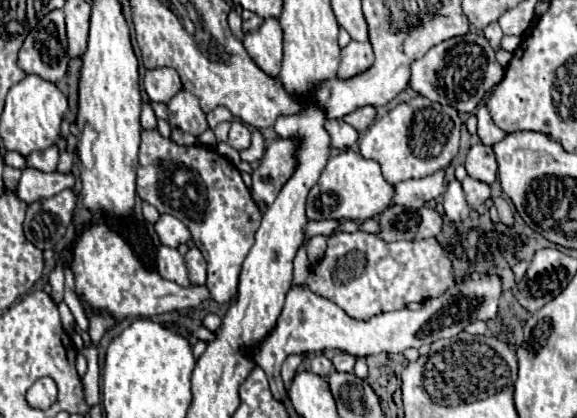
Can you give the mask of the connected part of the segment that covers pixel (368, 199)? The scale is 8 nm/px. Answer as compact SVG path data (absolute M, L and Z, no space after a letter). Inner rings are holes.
M346 149L328 159L318 183L310 189L306 213L310 219L350 219L366 221L378 217L388 209L394 197L394 187L382 177L380 165L372 159L364 159L360 153Z

